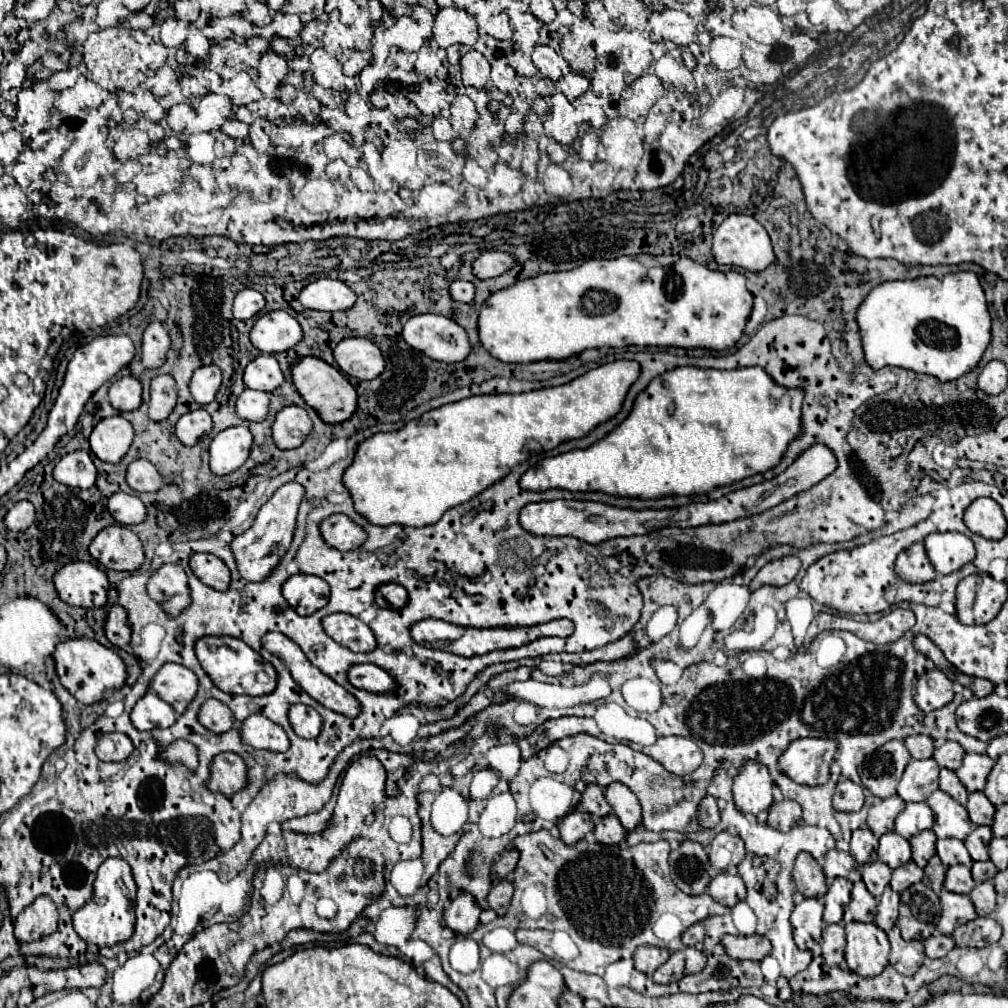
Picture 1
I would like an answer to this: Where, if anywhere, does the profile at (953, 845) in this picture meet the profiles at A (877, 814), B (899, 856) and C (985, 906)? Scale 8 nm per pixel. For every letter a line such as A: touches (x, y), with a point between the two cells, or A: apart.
A: apart
B: apart
C: apart

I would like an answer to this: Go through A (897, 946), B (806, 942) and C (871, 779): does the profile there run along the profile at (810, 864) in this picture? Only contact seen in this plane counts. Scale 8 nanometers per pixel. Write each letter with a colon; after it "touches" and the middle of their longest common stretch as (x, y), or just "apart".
A: apart
B: touches (812, 897)
C: apart

